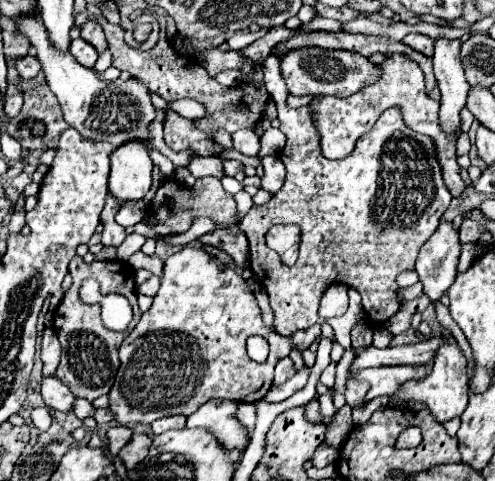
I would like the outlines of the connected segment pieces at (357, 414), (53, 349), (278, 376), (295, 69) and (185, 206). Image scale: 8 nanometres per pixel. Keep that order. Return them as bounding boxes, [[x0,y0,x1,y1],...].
[[352,396,389,425],[42,328,60,374],[274,358,296,386],[280,48,380,96],[150,176,238,234]]

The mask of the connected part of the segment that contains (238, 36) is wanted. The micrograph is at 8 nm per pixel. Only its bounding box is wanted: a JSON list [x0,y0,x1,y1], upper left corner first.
[227,28,267,50]

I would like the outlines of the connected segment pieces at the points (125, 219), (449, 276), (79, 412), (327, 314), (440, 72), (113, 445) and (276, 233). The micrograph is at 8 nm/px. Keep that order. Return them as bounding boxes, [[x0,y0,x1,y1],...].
[[115,200,146,226],[416,222,460,300],[74,398,94,420],[320,283,348,319],[434,38,470,132],[108,426,132,456],[270,226,300,260]]

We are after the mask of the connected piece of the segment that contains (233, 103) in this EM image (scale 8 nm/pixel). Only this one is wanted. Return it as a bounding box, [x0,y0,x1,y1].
[100,16,270,134]

